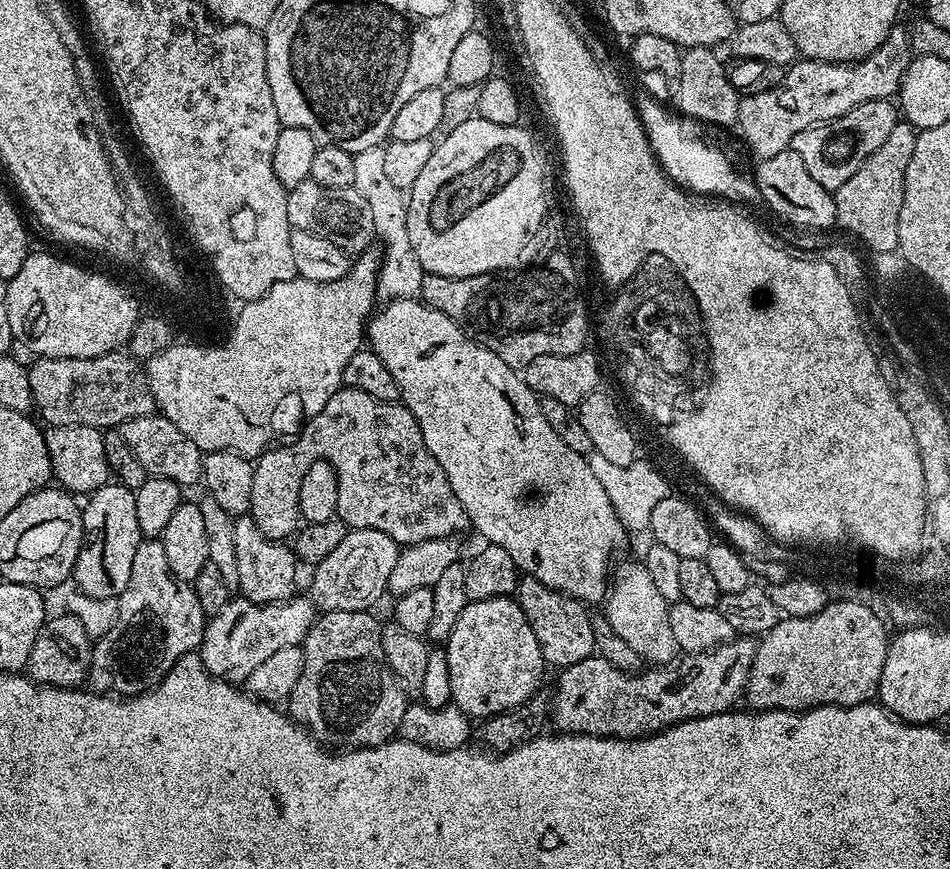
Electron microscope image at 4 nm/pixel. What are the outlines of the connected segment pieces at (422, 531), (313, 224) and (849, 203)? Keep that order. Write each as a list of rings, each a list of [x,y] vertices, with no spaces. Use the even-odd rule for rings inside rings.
[[[342,386],[318,414],[310,417],[299,435],[285,444],[285,448],[272,446],[261,452],[254,464],[250,515],[266,538],[284,542],[297,531],[298,486],[302,486],[306,470],[321,458],[336,472],[336,515],[349,529],[382,530],[401,546],[469,531],[462,502],[450,490],[446,473],[430,454],[414,414],[403,402],[379,400],[357,388]]]
[[[307,179],[298,186],[287,189],[286,214],[288,223],[297,232],[320,234],[334,246],[338,246],[349,254],[359,254],[365,251],[364,228],[374,229],[374,214],[362,198],[355,186],[342,190],[330,190],[326,186],[318,186],[318,182]]]
[[[897,122],[894,130],[890,130],[890,138],[886,138],[886,142],[882,142],[882,146],[878,146],[878,150],[886,152],[886,162],[890,162],[888,170],[882,176],[878,176],[878,172],[872,170],[872,166],[864,160],[862,166],[858,166],[858,170],[854,170],[854,174],[850,174],[850,178],[846,178],[846,182],[842,182],[842,186],[834,189],[836,214],[850,212],[850,218],[846,218],[846,220],[842,218],[839,225],[849,237],[860,233],[865,240],[868,240],[868,243],[875,244],[876,247],[890,246],[895,231],[896,216],[902,210],[904,171],[910,162],[916,133],[917,129],[913,128],[911,124]]]

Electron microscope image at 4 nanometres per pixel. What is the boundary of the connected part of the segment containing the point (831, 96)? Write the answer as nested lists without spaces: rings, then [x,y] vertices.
[[[900,26],[893,28],[886,42],[864,60],[831,64],[797,59],[785,71],[784,81],[774,90],[762,90],[762,94],[750,94],[741,99],[735,127],[740,128],[741,138],[748,143],[756,158],[789,151],[794,134],[834,121],[867,100],[895,97],[912,59],[914,53],[908,45],[908,33]]]

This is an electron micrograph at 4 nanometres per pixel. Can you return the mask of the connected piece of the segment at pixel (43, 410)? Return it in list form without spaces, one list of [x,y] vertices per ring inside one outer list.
[[[117,350],[94,359],[37,357],[32,363],[28,377],[33,407],[49,427],[86,425],[110,430],[130,418],[151,416],[157,409],[145,369],[129,353]]]

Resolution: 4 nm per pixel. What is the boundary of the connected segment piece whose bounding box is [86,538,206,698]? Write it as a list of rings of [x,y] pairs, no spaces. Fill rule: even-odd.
[[[160,538],[141,539],[138,550],[134,550],[134,563],[130,569],[130,582],[122,590],[117,618],[110,630],[91,645],[91,660],[88,664],[87,683],[91,691],[111,694],[117,698],[140,696],[164,681],[164,675],[183,661],[187,652],[199,649],[204,637],[206,617],[202,606],[198,606],[196,591],[191,583],[181,582],[173,576],[170,562],[166,562],[164,541]]]

